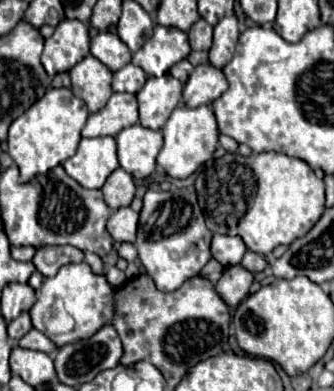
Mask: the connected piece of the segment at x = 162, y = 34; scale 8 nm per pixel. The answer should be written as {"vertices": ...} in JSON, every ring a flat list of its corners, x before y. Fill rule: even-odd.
{"vertices":[[155,25,153,37,137,53,133,53,133,65,141,67,147,77,161,77,175,63,187,59,189,53,191,47,187,33,177,27]]}

